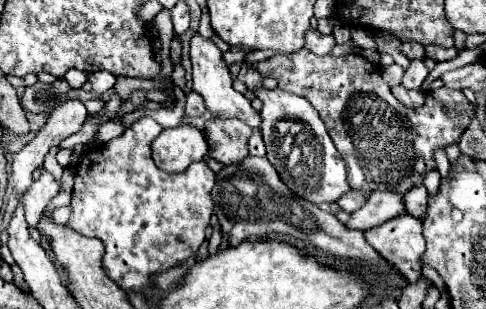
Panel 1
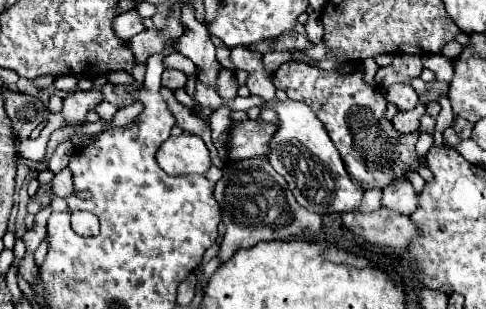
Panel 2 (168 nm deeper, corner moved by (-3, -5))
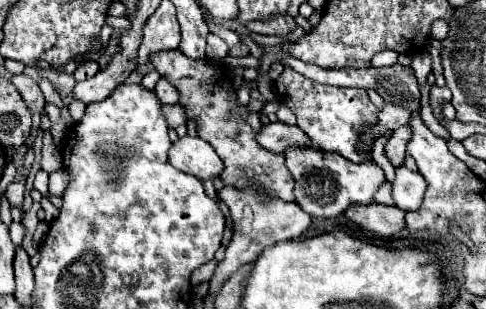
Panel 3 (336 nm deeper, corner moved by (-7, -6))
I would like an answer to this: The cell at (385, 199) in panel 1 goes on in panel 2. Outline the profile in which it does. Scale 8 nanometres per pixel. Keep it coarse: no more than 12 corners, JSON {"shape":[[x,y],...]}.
{"shape":[[409,181],[383,189],[381,205],[389,211],[411,215],[417,193]]}

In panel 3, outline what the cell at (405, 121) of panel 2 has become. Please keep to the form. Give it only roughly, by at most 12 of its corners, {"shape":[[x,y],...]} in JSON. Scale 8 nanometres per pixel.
{"shape":[[401,126],[385,144],[385,156],[397,168],[403,164],[409,126]]}

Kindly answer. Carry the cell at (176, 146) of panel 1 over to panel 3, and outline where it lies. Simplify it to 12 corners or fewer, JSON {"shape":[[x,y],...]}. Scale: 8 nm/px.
{"shape":[[199,136],[179,138],[169,150],[177,170],[211,180],[225,168]]}

